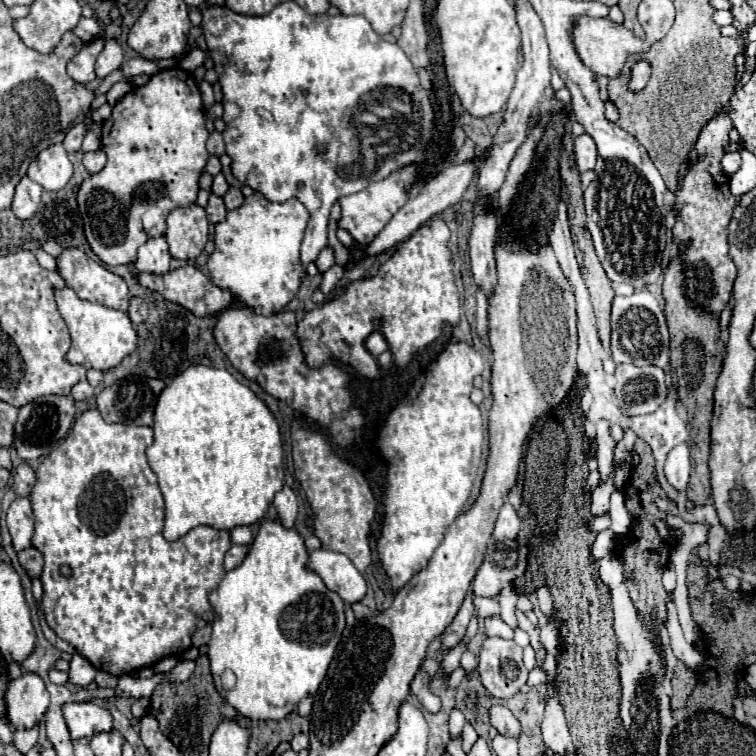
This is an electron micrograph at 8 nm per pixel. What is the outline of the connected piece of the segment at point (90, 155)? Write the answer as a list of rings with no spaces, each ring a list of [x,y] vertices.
[[[102,150],[86,152],[86,154],[84,154],[84,168],[86,168],[90,174],[100,172],[104,166],[106,166],[106,154],[104,154]]]

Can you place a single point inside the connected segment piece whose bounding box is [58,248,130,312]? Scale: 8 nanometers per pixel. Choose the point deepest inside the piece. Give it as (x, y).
(89, 279)

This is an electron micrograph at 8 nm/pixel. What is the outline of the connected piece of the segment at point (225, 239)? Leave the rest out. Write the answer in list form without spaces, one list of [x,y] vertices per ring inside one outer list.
[[[254,192],[226,220],[216,224],[216,250],[208,260],[210,278],[216,286],[228,288],[238,304],[270,316],[280,312],[300,290],[306,268],[300,261],[300,246],[308,224],[308,210],[296,198],[282,204]]]

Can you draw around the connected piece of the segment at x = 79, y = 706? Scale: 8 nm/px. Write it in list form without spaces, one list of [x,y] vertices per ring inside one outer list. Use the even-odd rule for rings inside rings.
[[[66,702],[62,712],[72,738],[90,738],[96,732],[112,730],[110,712],[94,702]]]

